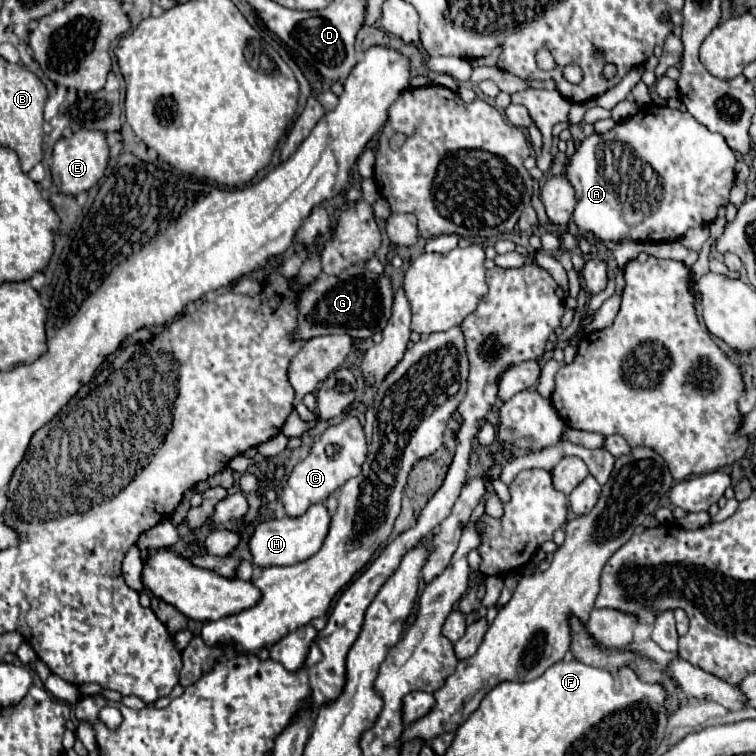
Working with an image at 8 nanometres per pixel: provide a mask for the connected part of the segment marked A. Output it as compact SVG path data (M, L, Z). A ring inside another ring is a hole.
M648 104L632 118L618 122L610 132L592 134L580 142L574 154L568 156L564 176L576 192L576 208L572 220L580 232L592 232L600 240L638 240L638 242L668 242L684 236L688 228L706 226L716 218L720 206L728 204L728 194L734 184L736 154L730 150L722 134L710 132L690 112L672 110L666 106ZM636 202L648 202L650 212L638 224L626 222L626 208Z

